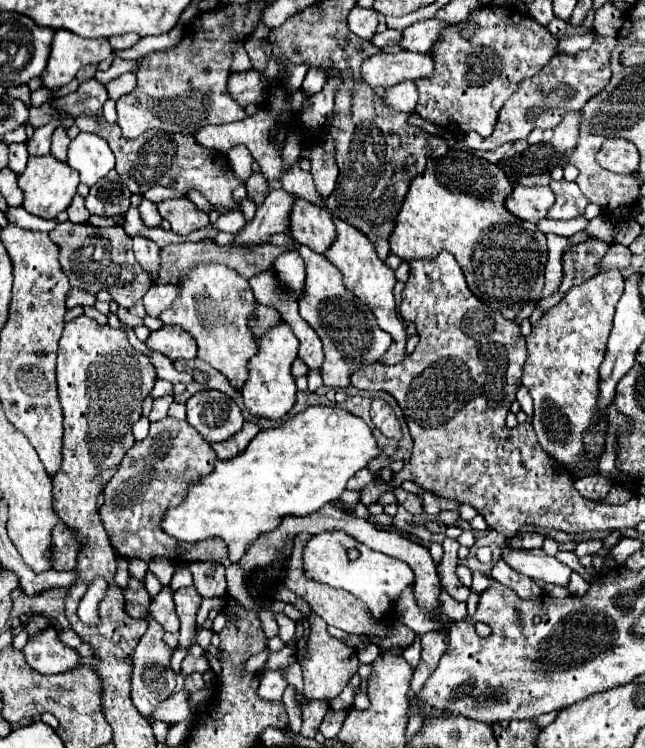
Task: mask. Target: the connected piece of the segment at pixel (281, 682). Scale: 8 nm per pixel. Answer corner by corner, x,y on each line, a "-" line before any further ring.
264,670
260,676
260,686
256,690
258,698
268,700
268,702
280,702
282,694
288,686
288,682
282,676
282,670

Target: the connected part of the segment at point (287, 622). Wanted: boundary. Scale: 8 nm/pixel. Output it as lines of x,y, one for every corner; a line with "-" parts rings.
276,612
274,614
276,616
276,622
278,622
278,636
284,640
284,642
288,642
288,640
292,640
292,636
296,634
296,622
294,620
290,620
284,612

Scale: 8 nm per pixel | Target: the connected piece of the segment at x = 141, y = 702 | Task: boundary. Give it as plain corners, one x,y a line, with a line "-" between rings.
148,620
150,630
140,638
136,650
134,650
134,672
132,672
132,702
138,708
138,712
154,722
152,714
158,708
158,704
162,704
164,700
168,700
176,688
176,674
170,668
170,656
172,650
166,646
166,642
162,640
164,630
158,622

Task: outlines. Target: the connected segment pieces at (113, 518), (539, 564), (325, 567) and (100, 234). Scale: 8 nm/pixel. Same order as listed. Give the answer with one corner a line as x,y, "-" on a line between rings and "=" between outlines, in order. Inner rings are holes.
166,416
164,420
150,424
150,434
146,440
136,442
130,454
122,458
118,472
104,488
104,504
100,506
102,524
110,536
112,548
126,558
138,558
152,562
154,558
170,558
172,562
198,562
226,558
226,546
218,538
210,542
178,542
162,530
162,518
170,506
182,502
188,488
206,476
216,462
216,454
210,444
188,424
=
504,544
500,548
502,560
514,568
516,572
532,578
532,580
544,580
548,584
566,586
570,580
572,570
558,562
554,556
548,556
542,548
540,550
510,550
510,544
=
332,530
312,536
312,540
306,544
304,550
304,570
312,580
348,590
352,596
362,600
368,606
374,622
388,620
390,614
396,610
402,592
414,586
414,570
410,570
406,562
390,558
382,552
374,552
368,546
360,544
356,538
342,534
342,530
-
350,548
356,548
360,552
356,560
348,558
=
66,220
56,224
54,242
60,248
62,270
68,276
72,288
82,288
90,294
108,290
120,306
134,306
134,302
138,302
152,286
150,274
146,274
146,270
142,270
134,258
132,238
124,232
124,228
100,228

